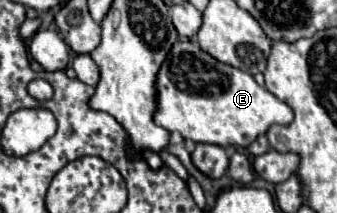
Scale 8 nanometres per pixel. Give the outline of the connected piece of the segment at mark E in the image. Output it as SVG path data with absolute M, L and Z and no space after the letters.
M191 40L173 44L161 64L155 86L157 106L153 120L193 142L247 148L271 124L289 124L293 120L293 110L259 86L249 72L221 64Z

